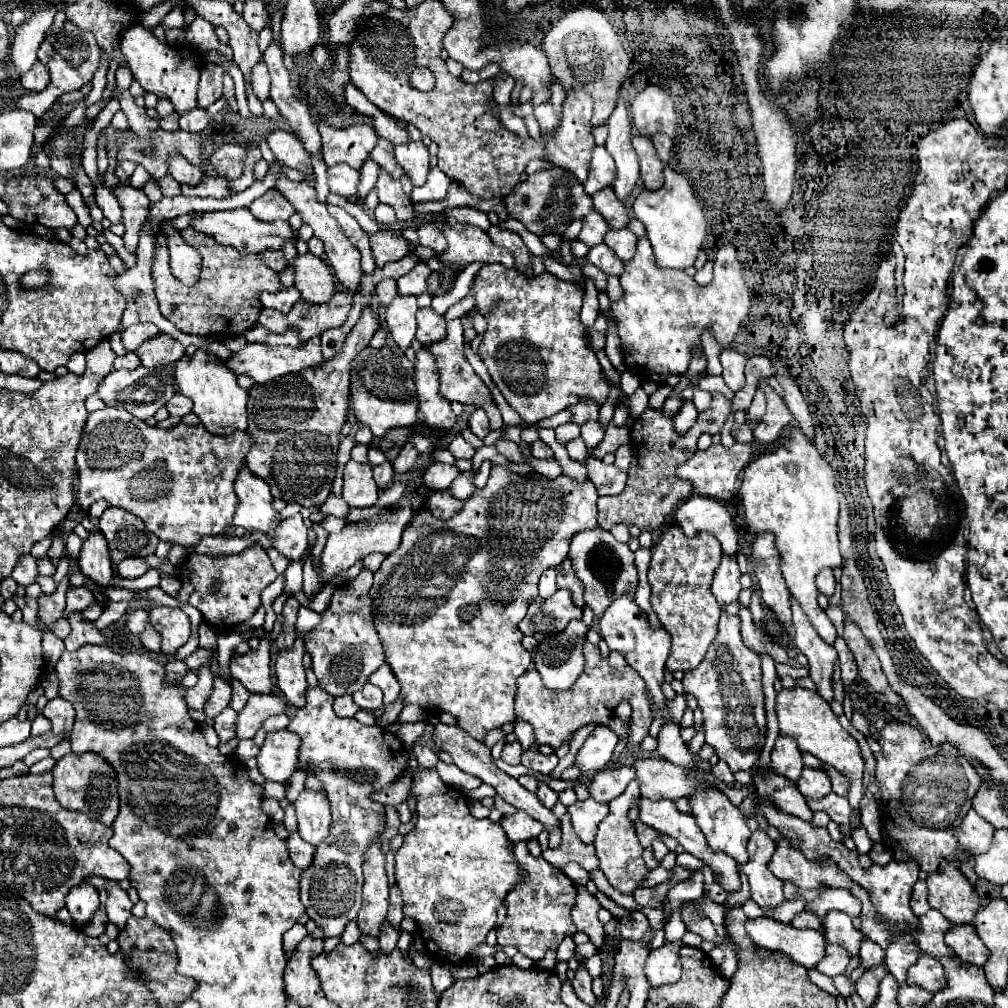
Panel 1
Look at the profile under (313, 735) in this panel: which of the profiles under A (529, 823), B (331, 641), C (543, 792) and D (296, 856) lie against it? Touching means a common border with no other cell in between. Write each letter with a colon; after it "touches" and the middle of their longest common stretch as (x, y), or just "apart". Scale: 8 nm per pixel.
A: apart
B: touches (326, 691)
C: apart
D: touches (311, 860)

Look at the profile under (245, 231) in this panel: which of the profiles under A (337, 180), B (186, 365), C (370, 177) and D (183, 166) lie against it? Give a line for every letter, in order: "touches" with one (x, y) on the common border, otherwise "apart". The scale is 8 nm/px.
A: apart
B: apart
C: apart
D: apart

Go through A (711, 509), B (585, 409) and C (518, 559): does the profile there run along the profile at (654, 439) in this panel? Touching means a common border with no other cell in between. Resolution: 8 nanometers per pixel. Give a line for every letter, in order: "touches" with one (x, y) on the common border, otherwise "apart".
A: touches (681, 504)
B: apart
C: touches (596, 511)

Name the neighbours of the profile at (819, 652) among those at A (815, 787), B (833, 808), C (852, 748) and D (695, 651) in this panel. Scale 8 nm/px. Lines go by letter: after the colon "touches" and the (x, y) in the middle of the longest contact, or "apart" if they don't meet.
A: apart
B: apart
C: touches (822, 697)
D: apart

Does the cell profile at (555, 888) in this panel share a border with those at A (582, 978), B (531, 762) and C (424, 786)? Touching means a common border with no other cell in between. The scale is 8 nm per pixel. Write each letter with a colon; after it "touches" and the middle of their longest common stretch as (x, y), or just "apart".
A: apart
B: apart
C: touches (518, 879)

